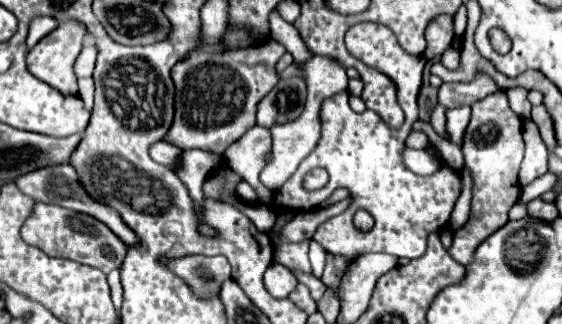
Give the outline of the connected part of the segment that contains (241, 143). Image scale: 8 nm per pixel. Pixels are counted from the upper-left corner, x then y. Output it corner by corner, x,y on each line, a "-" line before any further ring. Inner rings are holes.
254,126
224,152
226,166
230,166
246,182
250,182
252,188
256,188
262,203
267,205
271,204
272,192
258,182
258,174
266,166
266,156
270,150
272,150
270,130
262,126

